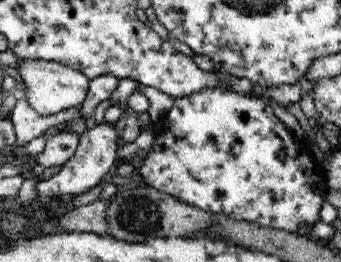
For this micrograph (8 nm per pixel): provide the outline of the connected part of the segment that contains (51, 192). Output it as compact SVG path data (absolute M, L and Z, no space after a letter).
M106 122L91 126L84 133L78 136L79 144L73 152L73 156L64 162L58 173L55 173L48 180L39 180L35 184L38 200L48 201L49 199L61 196L79 196L95 190L99 184L104 184L107 174L112 174L115 168L115 150L117 150L117 138L121 131Z

